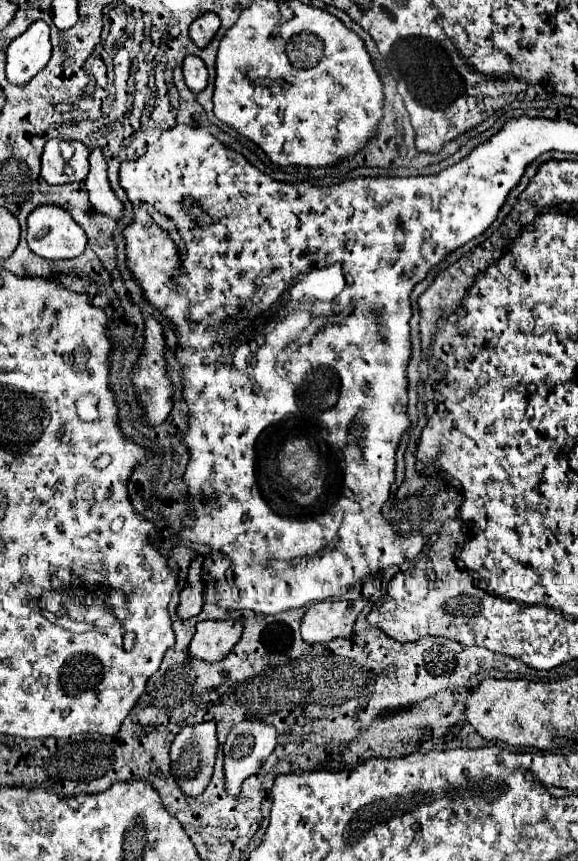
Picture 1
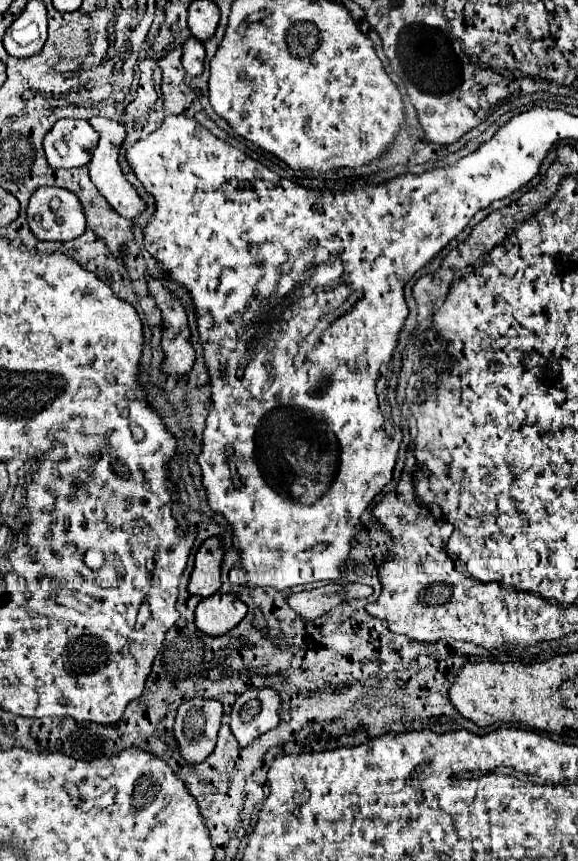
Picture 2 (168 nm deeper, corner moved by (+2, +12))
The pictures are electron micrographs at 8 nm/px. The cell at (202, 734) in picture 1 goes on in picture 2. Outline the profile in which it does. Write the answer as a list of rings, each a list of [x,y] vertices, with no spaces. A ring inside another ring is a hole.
[[[189,699],[179,707],[173,733],[179,743],[179,755],[189,765],[203,763],[213,753],[215,741],[217,741],[217,731],[221,725],[221,717],[223,717],[223,705],[215,699]]]

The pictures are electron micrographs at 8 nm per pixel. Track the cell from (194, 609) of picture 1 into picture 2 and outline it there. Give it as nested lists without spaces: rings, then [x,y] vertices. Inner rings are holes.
[[[217,537],[207,539],[199,547],[199,551],[195,555],[195,567],[189,577],[189,585],[187,585],[191,595],[205,599],[219,591],[219,587],[221,587],[221,581],[219,581],[221,559],[223,559],[223,549],[221,549],[221,543]]]

